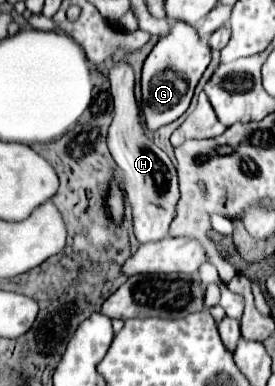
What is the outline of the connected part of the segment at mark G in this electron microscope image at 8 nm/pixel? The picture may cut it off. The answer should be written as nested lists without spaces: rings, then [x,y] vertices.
[[[176,22],[170,28],[170,32],[158,40],[158,44],[144,60],[142,80],[140,80],[142,88],[140,108],[144,114],[146,128],[150,132],[156,132],[158,128],[174,122],[188,110],[194,88],[202,78],[204,70],[208,68],[208,64],[210,64],[210,46],[198,38],[196,28],[184,22]]]

